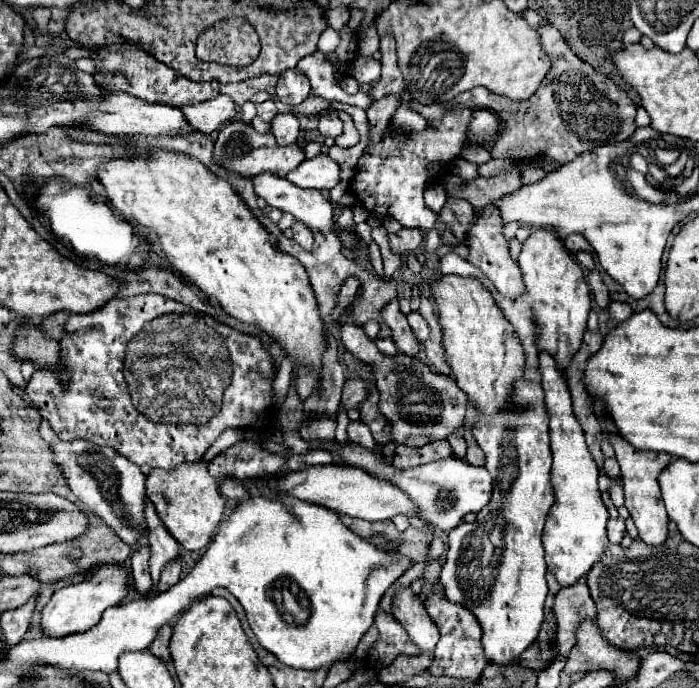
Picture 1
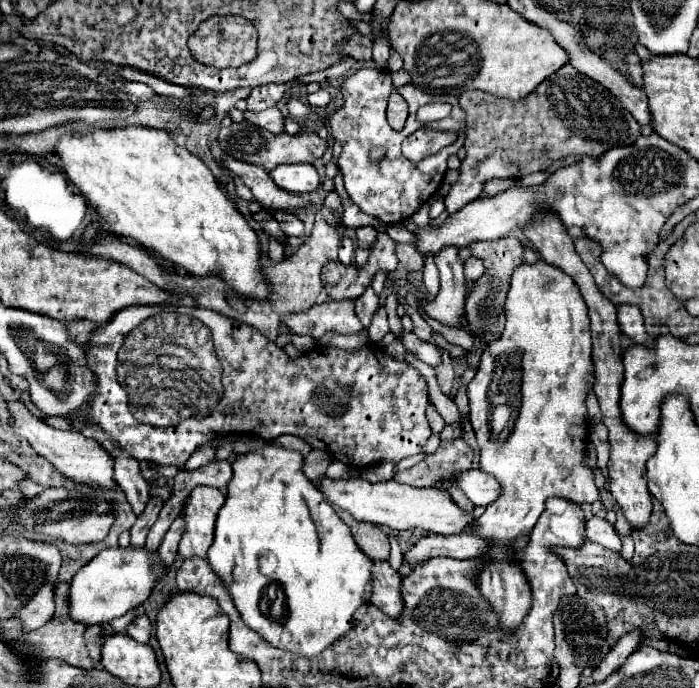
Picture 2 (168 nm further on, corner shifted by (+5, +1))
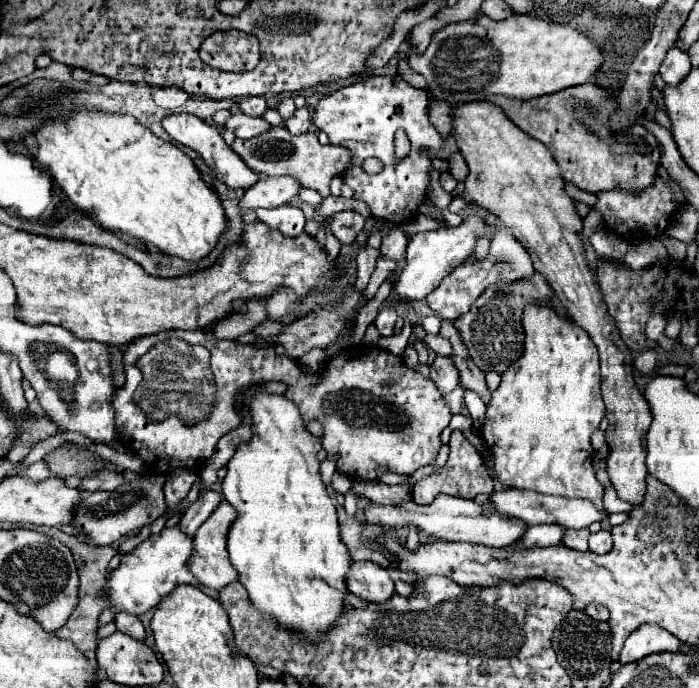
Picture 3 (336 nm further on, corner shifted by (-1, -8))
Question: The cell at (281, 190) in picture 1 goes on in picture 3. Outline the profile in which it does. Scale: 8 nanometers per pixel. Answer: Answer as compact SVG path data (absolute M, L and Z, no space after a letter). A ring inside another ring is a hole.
M169 114L163 118L163 128L165 132L179 144L195 150L203 160L205 164L213 170L213 174L217 174L217 180L221 180L223 184L227 184L229 188L251 188L257 180L259 180L259 174L255 174L251 168L245 166L245 162L225 144L225 140L221 138L219 130L211 124L207 124L205 120L193 116L193 114Z

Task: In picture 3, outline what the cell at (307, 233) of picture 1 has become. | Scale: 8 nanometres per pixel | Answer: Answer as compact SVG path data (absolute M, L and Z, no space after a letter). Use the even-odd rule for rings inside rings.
M289 204L289 206L279 206L273 210L255 210L257 218L263 220L269 228L279 230L285 236L299 236L305 228L305 214L301 208Z

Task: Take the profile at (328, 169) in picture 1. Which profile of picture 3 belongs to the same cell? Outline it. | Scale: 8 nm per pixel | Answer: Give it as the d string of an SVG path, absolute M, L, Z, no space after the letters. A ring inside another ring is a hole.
M261 176L257 184L253 184L245 194L241 196L241 206L243 208L277 208L281 204L289 204L293 198L297 198L301 184L295 178L289 176Z

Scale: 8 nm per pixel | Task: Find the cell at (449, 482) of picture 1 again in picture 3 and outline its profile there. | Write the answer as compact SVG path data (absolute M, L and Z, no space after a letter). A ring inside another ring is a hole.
M505 490L505 492L493 492L491 494L491 504L495 510L505 512L509 516L515 516L523 520L525 524L559 524L563 528L587 528L593 522L601 522L603 518L609 516L605 508L593 506L593 502L585 502L583 498L561 498L561 496L547 496L547 494L537 494L531 490Z

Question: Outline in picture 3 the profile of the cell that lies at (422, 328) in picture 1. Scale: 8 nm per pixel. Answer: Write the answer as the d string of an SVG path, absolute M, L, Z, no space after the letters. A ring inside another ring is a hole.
M427 334L425 338L425 344L429 348L433 348L439 356L453 356L453 348L451 348L451 342L447 338L443 338L441 334L433 336L433 334Z

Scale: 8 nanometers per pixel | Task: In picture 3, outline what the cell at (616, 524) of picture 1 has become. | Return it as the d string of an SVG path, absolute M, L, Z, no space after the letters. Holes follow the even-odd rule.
M601 530L589 536L589 550L593 550L595 554L607 554L611 546L613 546L613 540L611 540L611 532L607 530Z

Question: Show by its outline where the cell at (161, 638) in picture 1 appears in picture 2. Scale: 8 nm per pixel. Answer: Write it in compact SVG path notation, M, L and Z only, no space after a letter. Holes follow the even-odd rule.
M141 615L135 621L131 621L129 627L127 627L127 635L133 637L135 641L139 641L139 643L149 643L149 637L151 637L151 621L149 621L149 617Z

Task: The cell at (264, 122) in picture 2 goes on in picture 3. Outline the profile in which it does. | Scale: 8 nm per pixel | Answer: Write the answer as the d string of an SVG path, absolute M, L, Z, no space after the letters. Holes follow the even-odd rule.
M235 114L235 116L229 116L223 124L223 128L231 130L237 138L253 138L253 136L259 136L263 132L267 132L271 126L263 120L263 118L253 118L253 116L245 116L245 114Z

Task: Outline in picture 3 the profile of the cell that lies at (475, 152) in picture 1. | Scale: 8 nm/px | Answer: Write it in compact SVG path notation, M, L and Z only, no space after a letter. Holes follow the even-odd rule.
M451 154L449 156L449 172L457 182L465 182L465 178L469 174L469 168L467 168L467 162L463 160L461 154Z

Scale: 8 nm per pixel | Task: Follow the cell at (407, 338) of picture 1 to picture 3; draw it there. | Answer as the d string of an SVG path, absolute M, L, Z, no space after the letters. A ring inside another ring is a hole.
M439 356L431 366L431 380L443 394L449 394L451 390L455 390L459 384L459 378L457 378L457 368L453 360Z

